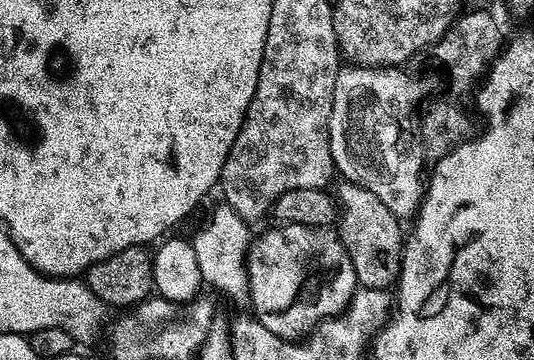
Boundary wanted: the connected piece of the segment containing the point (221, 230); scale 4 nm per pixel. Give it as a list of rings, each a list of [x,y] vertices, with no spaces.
[[[226,203],[214,211],[211,221],[192,240],[199,262],[202,282],[227,295],[237,306],[252,304],[249,290],[248,260],[253,245],[253,233],[245,220],[238,217]]]

